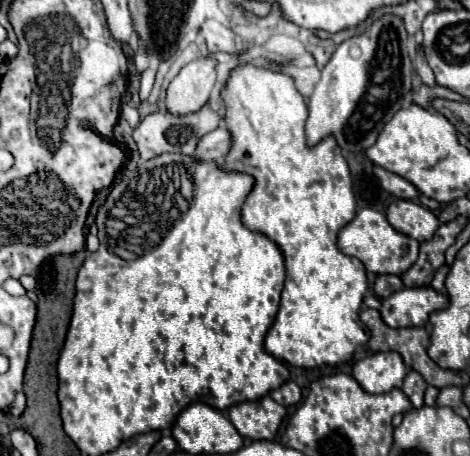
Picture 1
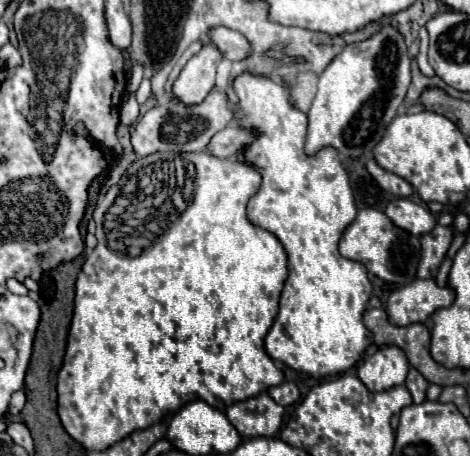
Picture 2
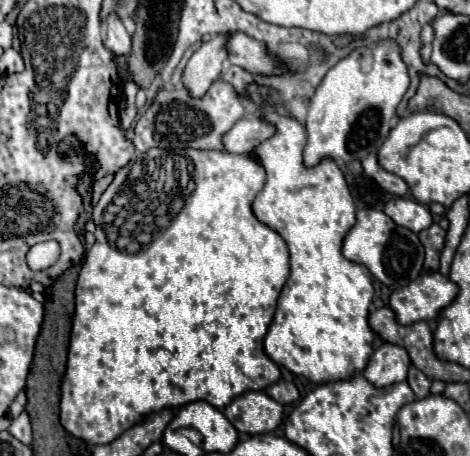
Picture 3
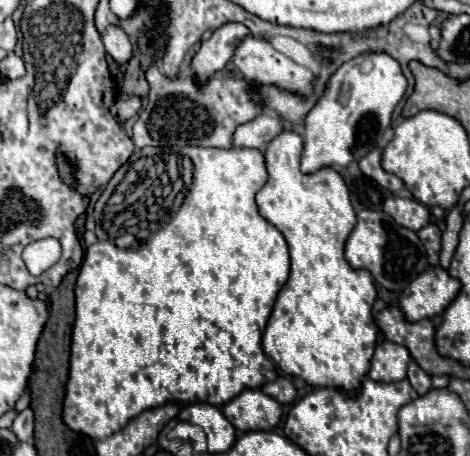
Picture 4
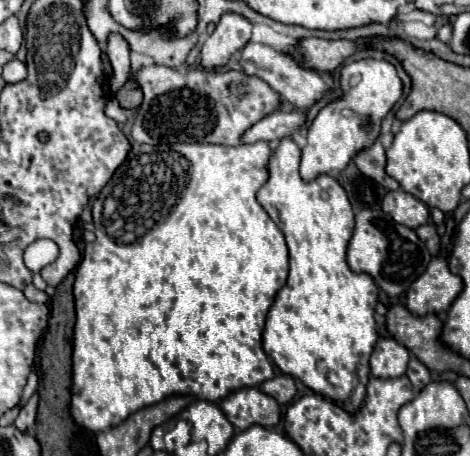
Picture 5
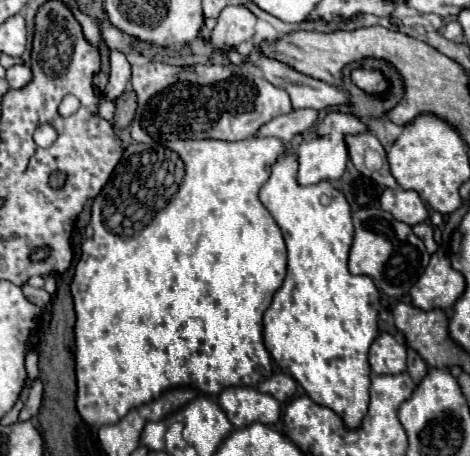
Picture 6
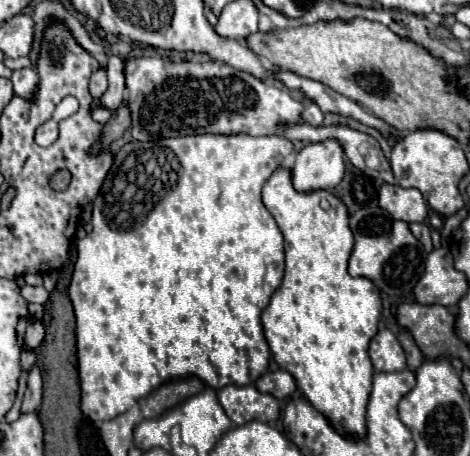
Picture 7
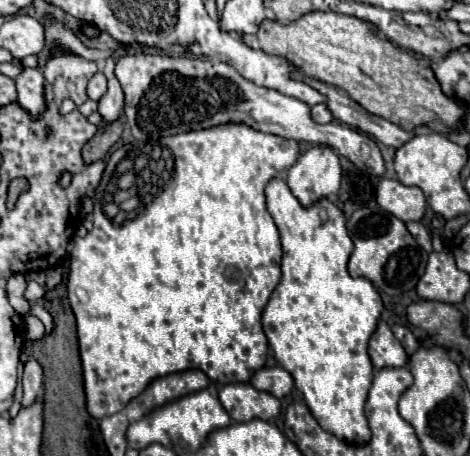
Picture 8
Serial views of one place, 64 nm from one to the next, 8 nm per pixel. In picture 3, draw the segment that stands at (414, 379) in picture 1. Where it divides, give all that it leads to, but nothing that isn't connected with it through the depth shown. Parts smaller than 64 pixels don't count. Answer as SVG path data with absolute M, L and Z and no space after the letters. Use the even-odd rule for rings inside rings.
M410 366L410 370L408 370L408 384L414 390L418 400L430 394L430 378L426 374L422 374L416 366Z

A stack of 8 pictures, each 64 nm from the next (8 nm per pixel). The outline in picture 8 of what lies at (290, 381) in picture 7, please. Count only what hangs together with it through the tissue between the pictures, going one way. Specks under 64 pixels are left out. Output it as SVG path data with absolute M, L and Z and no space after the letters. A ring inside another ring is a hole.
M264 366L260 370L254 372L254 376L250 378L250 384L254 388L260 388L264 392L272 392L276 398L282 398L286 394L290 394L290 390L294 388L294 380L292 376L280 368L280 366Z

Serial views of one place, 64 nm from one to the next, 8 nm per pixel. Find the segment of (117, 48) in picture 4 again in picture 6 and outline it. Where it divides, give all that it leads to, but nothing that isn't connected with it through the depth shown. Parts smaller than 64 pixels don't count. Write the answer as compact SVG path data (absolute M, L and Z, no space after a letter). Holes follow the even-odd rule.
M114 50L110 54L110 80L102 96L112 102L118 100L126 92L128 82L130 82L130 64L122 52Z

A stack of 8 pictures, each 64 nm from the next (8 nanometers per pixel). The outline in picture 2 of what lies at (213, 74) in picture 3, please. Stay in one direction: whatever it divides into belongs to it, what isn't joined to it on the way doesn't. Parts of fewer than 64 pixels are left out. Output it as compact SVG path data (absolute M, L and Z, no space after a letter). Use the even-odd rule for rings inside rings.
M214 44L202 46L202 50L194 54L180 72L172 92L180 100L184 100L184 104L198 104L214 88L216 66L220 64L220 60L222 52Z

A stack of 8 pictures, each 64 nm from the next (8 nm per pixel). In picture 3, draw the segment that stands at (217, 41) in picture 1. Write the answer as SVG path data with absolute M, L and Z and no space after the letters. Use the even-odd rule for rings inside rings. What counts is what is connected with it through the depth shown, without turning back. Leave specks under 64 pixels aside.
M236 32L228 38L228 60L242 70L250 74L262 74L262 76L276 76L288 72L288 66L272 56L264 42L254 40L242 32Z

